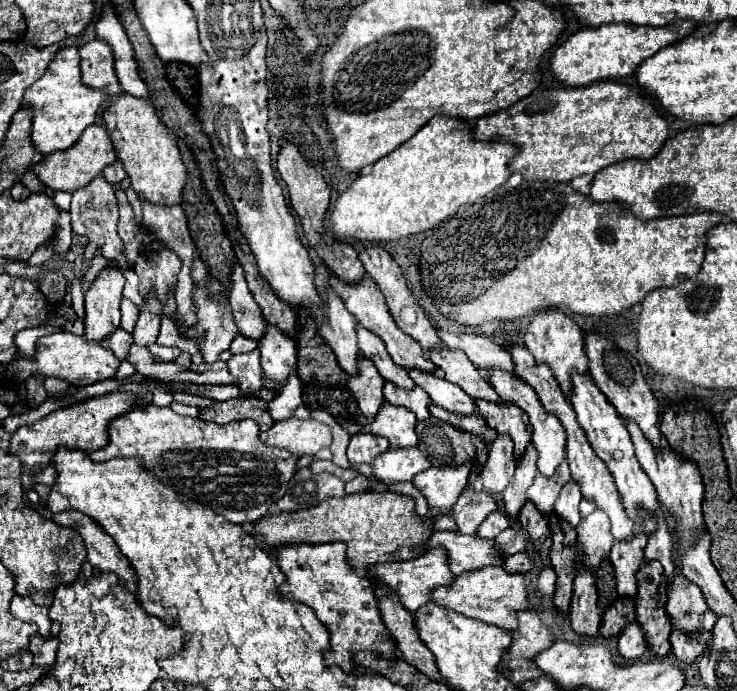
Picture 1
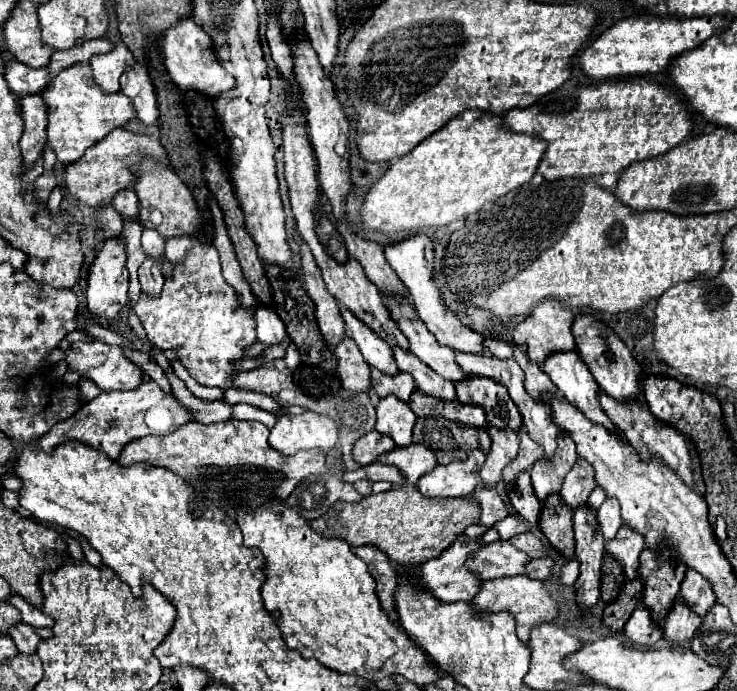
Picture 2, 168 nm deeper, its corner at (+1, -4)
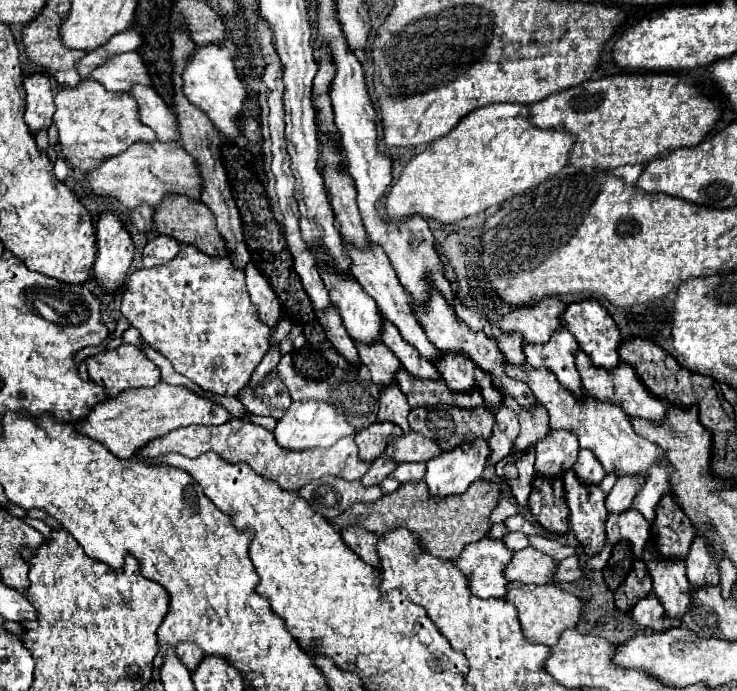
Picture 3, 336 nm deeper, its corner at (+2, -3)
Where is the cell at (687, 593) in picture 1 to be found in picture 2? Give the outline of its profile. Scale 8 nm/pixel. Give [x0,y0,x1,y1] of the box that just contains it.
[680,569,716,617]

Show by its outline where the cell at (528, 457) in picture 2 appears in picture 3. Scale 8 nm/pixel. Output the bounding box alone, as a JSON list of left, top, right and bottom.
[505,394,549,452]

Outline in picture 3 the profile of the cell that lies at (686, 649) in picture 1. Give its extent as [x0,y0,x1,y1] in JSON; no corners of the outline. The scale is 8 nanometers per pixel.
[643,542,691,620]

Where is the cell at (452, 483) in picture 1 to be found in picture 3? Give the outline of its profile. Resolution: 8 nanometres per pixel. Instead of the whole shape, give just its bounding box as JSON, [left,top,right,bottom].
[425,438,489,496]

